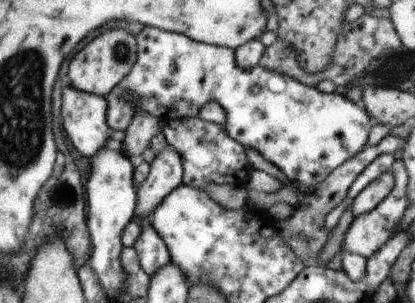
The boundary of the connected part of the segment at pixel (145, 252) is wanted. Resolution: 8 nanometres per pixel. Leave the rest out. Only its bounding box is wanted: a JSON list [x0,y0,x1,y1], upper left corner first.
[132,218,169,277]

